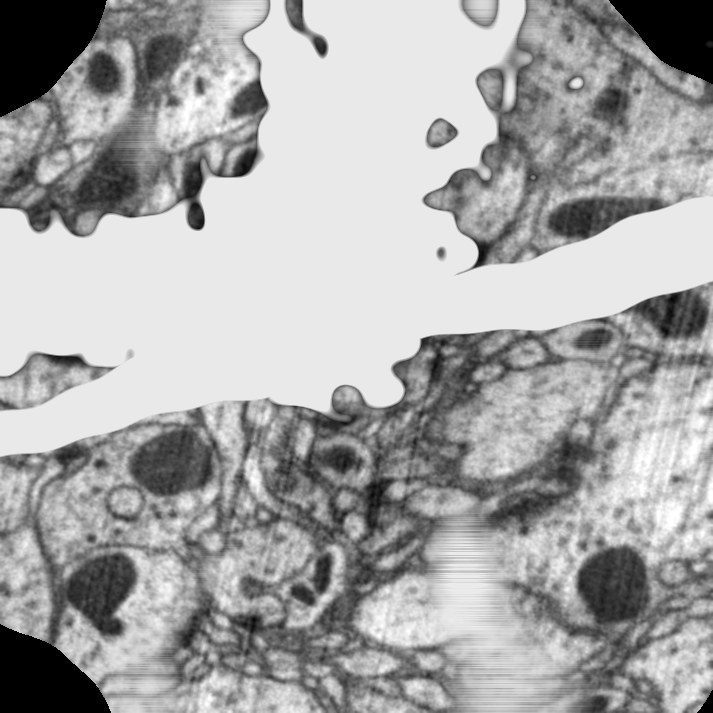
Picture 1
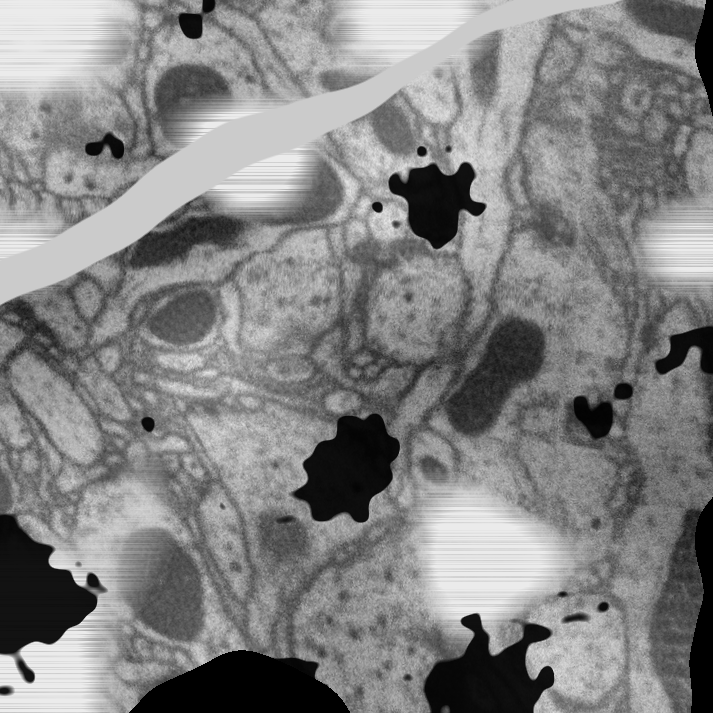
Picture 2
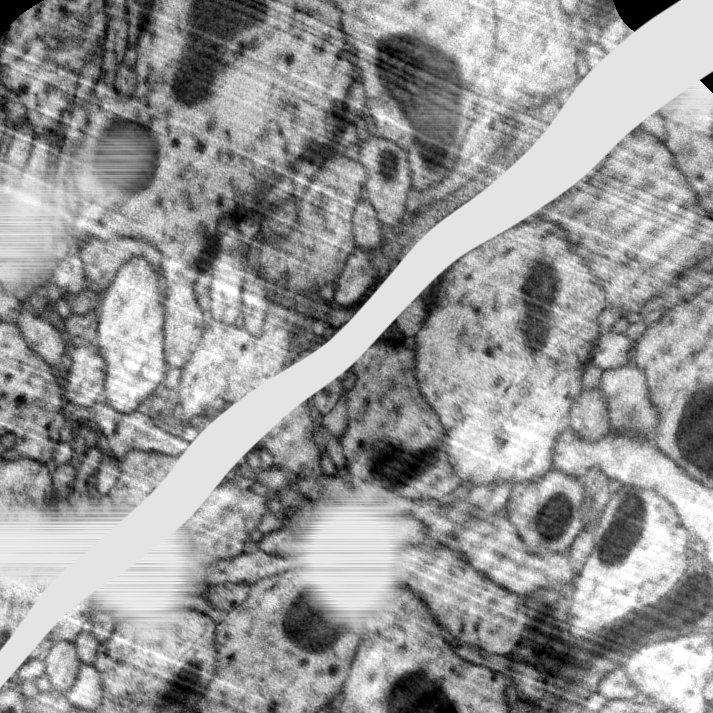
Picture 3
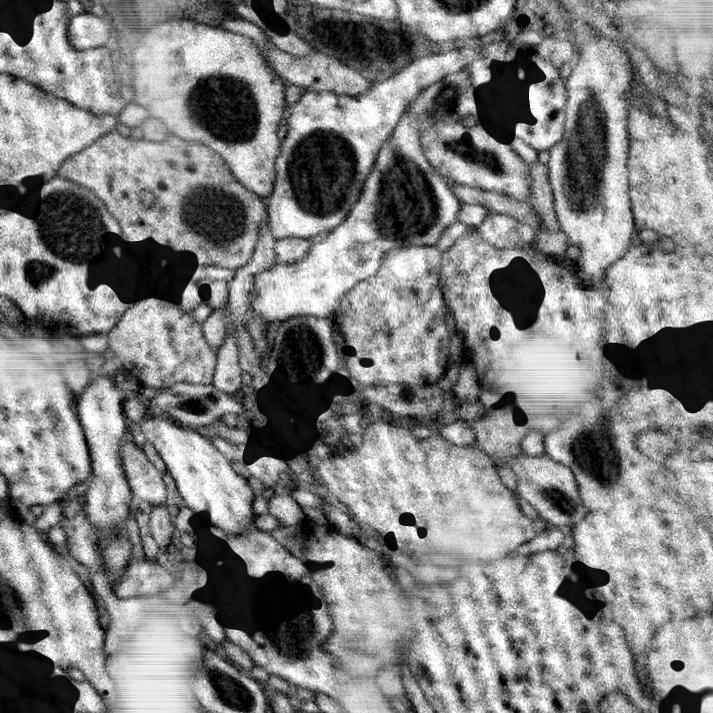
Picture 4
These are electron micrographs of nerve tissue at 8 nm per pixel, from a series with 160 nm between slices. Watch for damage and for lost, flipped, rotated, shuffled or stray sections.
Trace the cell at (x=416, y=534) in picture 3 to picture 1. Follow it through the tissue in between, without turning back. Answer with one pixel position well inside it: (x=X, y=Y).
(x=261, y=410)

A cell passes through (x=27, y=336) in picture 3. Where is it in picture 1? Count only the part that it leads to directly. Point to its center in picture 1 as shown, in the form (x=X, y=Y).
(x=422, y=691)

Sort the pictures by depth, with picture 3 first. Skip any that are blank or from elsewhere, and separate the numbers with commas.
3, 1, 4, 2

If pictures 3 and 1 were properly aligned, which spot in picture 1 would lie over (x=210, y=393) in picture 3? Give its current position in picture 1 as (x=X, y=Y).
(x=373, y=524)

